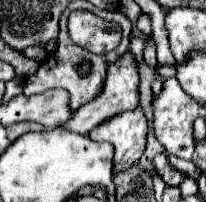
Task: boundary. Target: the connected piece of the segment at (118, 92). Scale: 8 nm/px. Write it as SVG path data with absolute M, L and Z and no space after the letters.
M127 51L123 57L119 57L115 63L111 63L111 67L107 69L107 81L105 81L105 87L99 95L99 99L93 99L91 103L79 107L69 121L61 123L59 127L67 129L67 131L75 131L75 133L81 133L81 135L87 135L93 127L97 127L99 123L105 123L107 119L123 113L123 111L131 111L137 107L139 103L139 73L137 73L137 61L135 57Z

